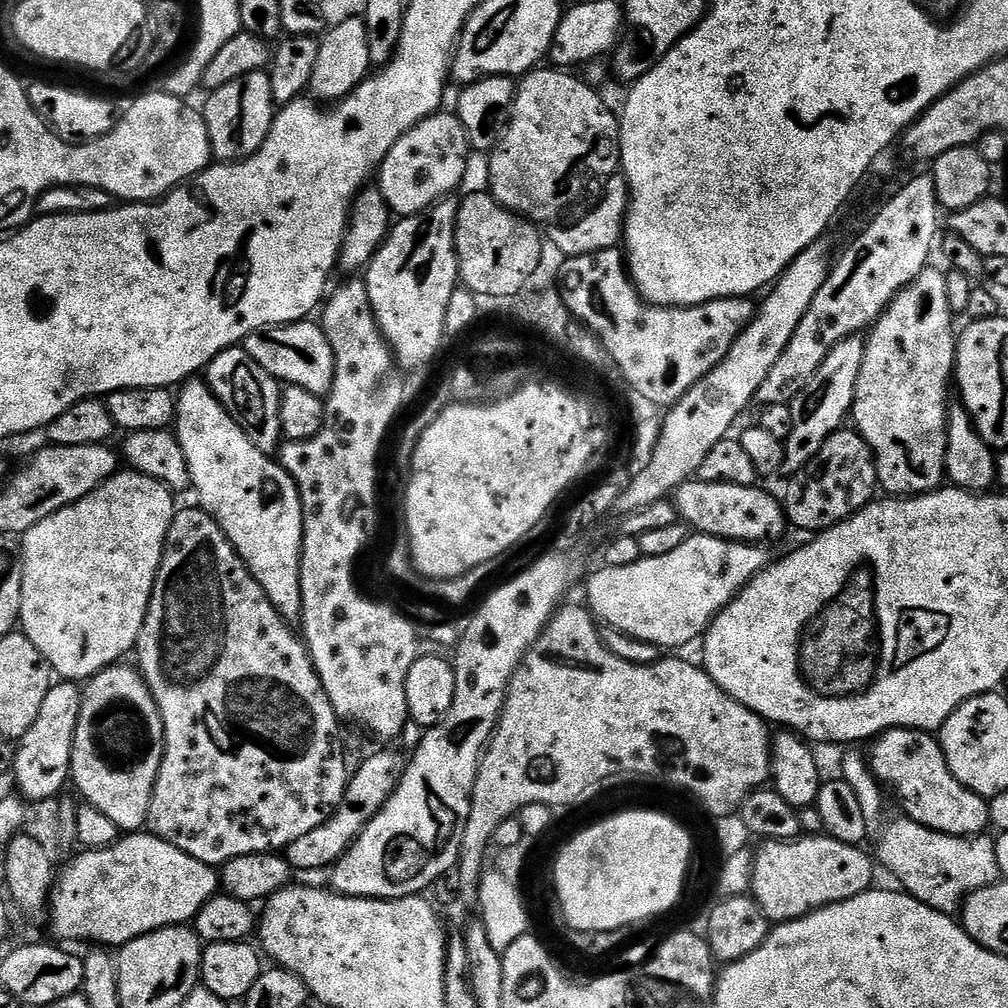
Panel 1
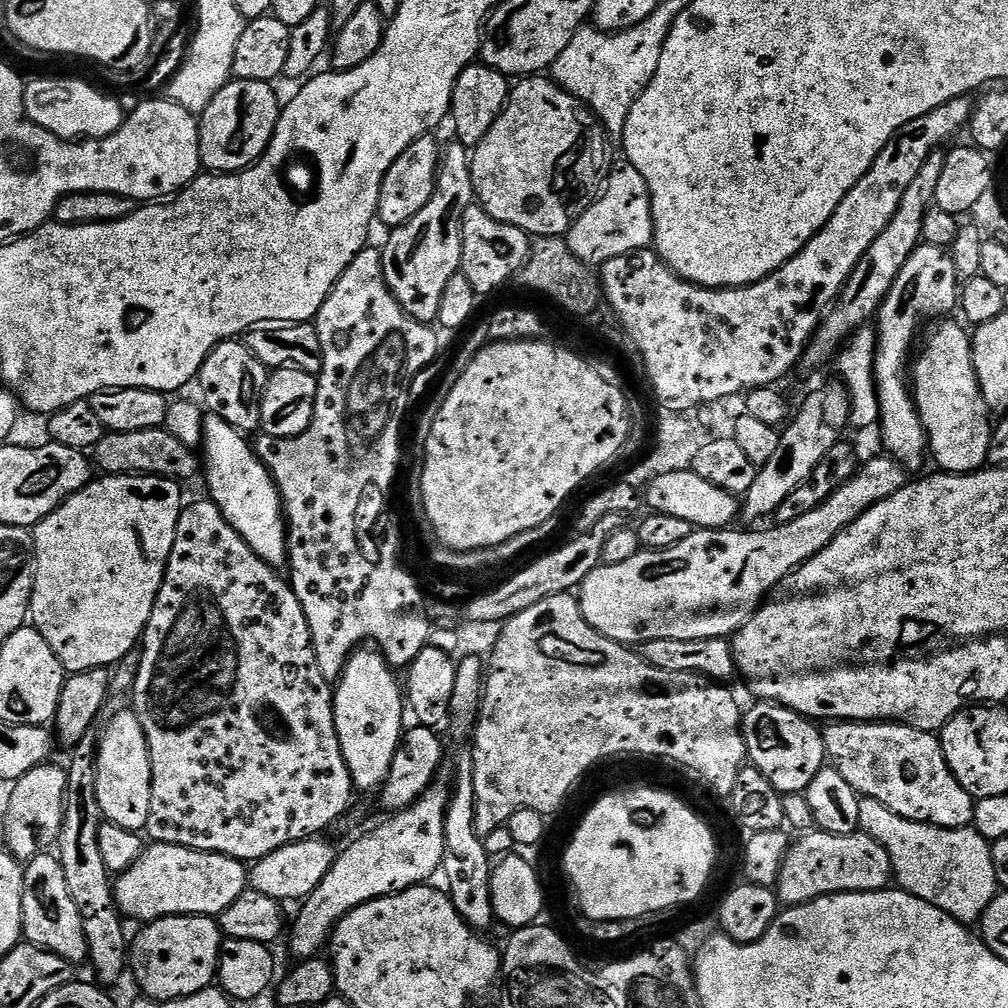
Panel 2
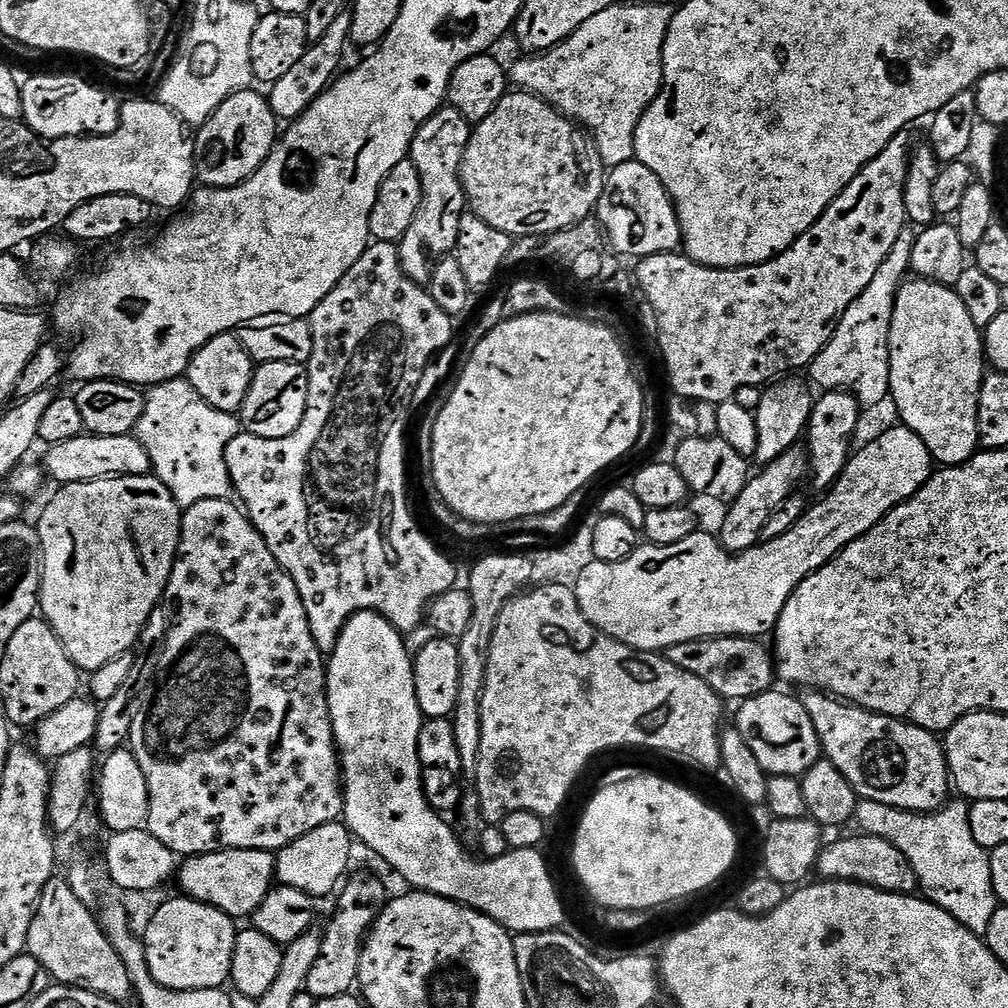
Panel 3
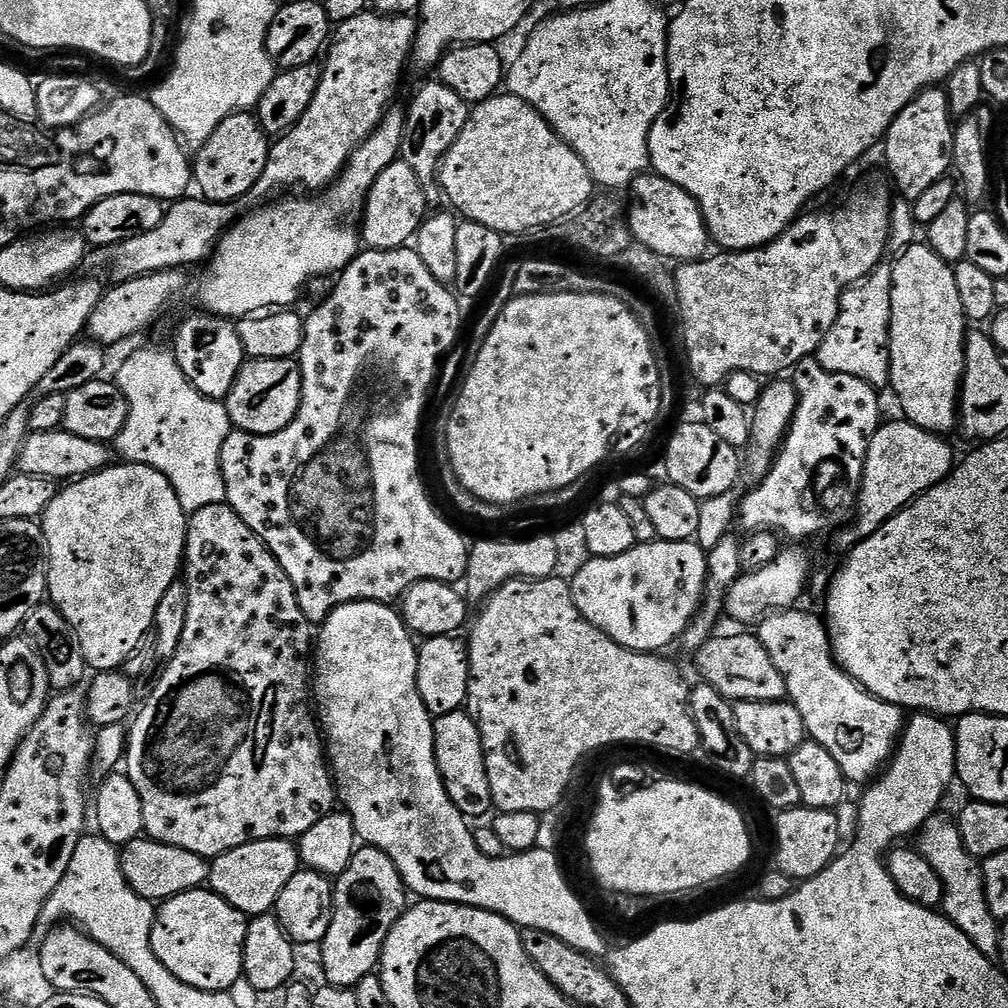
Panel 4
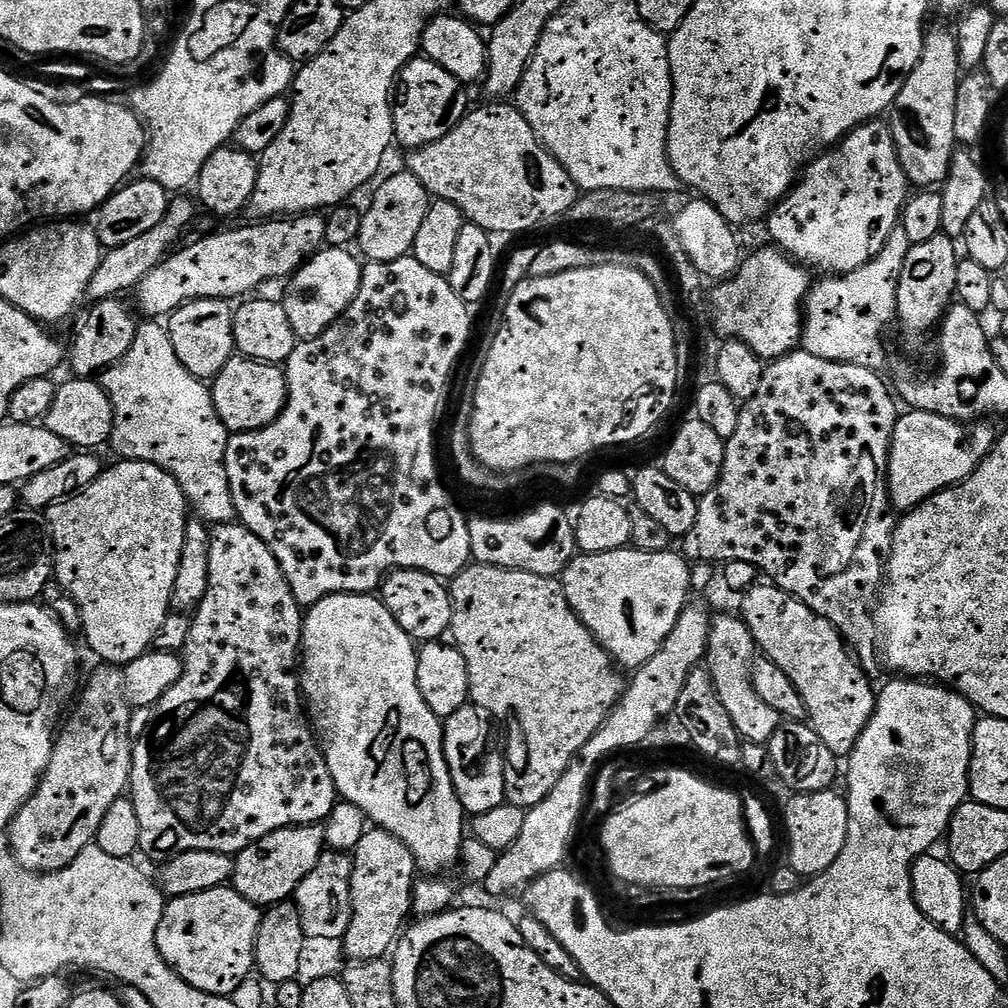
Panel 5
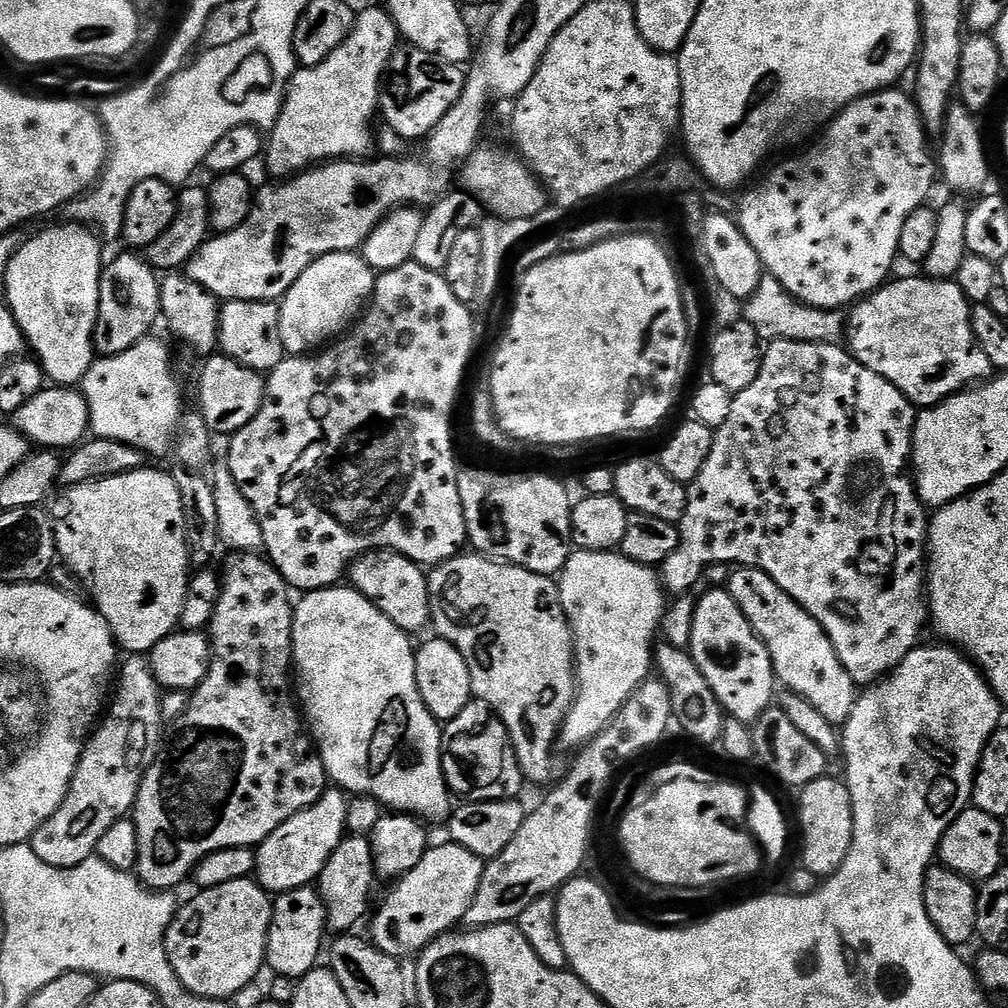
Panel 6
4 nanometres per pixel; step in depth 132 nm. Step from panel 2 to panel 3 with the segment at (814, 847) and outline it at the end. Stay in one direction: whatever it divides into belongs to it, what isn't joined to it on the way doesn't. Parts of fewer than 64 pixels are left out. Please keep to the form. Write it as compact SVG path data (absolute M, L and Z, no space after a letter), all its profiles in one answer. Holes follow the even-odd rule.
M859 838L860 840L836 840L832 845L821 847L816 872L824 880L848 880L851 884L865 884L883 892L912 894L917 891L916 875L902 850L890 846L885 840Z

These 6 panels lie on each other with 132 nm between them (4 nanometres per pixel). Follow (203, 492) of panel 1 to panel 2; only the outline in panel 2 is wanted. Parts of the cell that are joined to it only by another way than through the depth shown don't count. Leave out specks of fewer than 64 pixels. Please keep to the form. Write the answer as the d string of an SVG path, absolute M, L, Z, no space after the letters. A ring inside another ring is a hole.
M208 414L204 417L204 438L202 441L202 472L204 468L204 480L208 483L207 495L222 510L224 517L238 530L240 537L274 569L280 570L288 562L288 522L284 518L284 501L280 499L280 488L276 485L276 479L266 465L260 461L255 447L246 441L245 433L239 428L230 426L221 416Z

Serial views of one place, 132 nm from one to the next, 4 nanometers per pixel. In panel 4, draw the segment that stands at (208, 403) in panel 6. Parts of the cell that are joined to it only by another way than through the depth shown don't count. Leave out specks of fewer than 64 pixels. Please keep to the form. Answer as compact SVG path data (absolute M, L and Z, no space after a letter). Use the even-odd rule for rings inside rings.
M266 358L265 360L245 359L244 365L240 368L238 378L230 390L228 399L228 417L232 420L233 429L269 436L280 432L289 422L296 417L300 409L300 395L302 394L302 374L299 363L295 359L283 360L282 358Z

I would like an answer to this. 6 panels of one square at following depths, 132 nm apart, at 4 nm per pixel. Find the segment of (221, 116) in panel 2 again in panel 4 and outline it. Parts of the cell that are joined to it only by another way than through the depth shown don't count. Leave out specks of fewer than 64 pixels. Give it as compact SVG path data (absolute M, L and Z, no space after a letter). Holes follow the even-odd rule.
M251 111L235 112L226 117L210 134L210 138L194 156L194 184L200 187L199 195L205 200L230 204L241 200L262 178L262 170L266 170L269 137L264 135L260 121Z

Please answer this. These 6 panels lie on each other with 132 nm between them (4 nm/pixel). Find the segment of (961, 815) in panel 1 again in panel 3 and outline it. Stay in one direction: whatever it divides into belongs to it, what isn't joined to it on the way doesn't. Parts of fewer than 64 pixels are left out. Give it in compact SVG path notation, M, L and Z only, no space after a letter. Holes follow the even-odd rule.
M808 690L799 699L802 706L806 706L806 714L810 714L810 722L814 722L821 753L834 766L838 766L838 770L842 770L860 800L886 802L886 806L894 806L907 812L936 812L949 803L948 759L944 756L944 746L937 733L928 732L906 720L895 720L893 716L878 716L865 708L841 702L827 692Z

